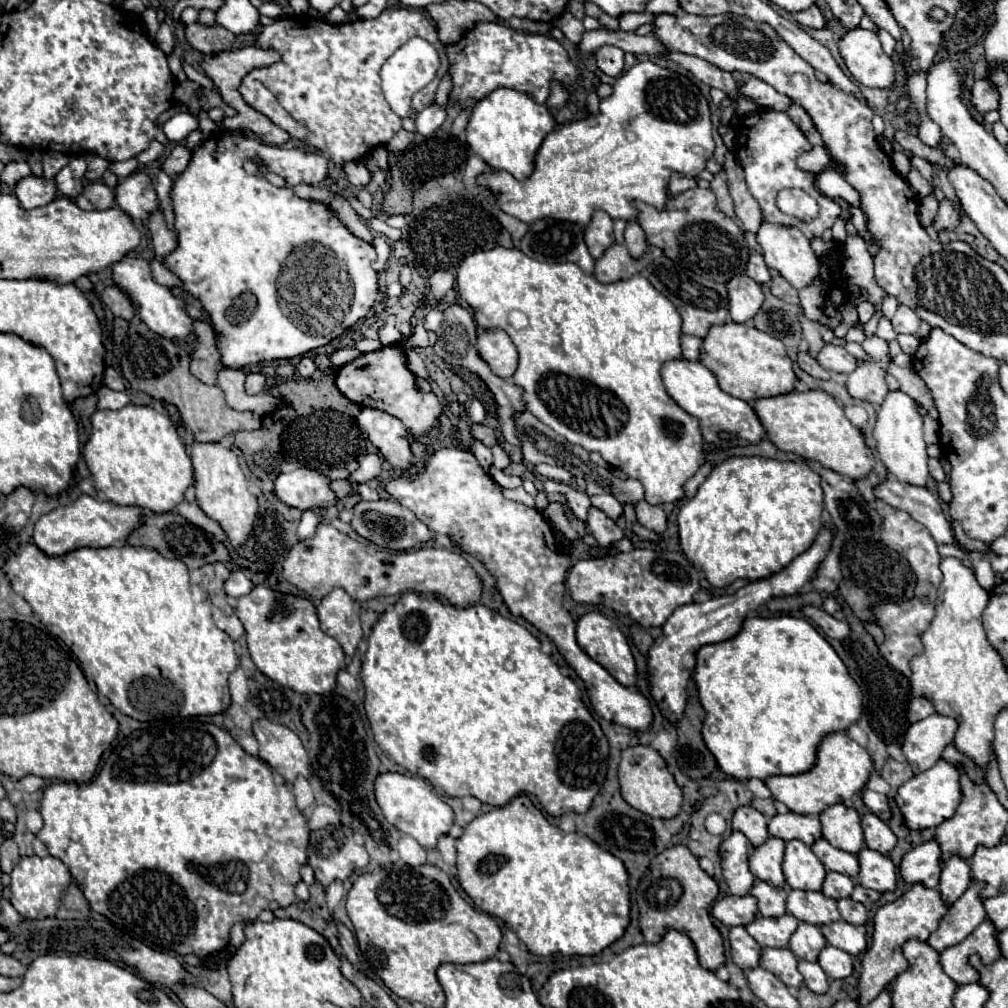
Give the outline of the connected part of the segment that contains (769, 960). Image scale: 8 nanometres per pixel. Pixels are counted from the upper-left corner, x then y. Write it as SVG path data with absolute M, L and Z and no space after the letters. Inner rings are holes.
M763 949L761 967L779 977L787 987L803 987L803 975L797 971L797 959L789 949Z

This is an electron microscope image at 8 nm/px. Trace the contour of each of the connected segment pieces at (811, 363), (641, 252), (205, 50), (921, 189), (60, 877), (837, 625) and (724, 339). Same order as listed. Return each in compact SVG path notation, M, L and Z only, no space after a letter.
M801 351L801 353L799 353L797 363L799 363L799 367L801 367L803 371L807 371L811 377L817 377L817 379L831 379L831 377L833 377L833 373L831 373L831 371L823 369L823 367L817 363L817 359L815 359L813 355L805 353L805 351Z
M631 221L625 229L625 241L627 241L627 251L633 259L643 259L647 255L649 243L645 237L645 231L637 221Z
M197 23L185 27L185 39L187 43L195 49L201 51L203 55L219 55L223 51L229 51L233 47L235 35L227 31L225 27L201 27Z
M913 167L913 169L909 171L909 175L907 175L907 183L909 183L909 187L913 189L913 193L917 193L919 199L927 197L929 191L931 191L931 185L921 177L921 173L919 173L915 167Z
M23 857L15 869L11 871L11 905L17 909L19 915L27 917L27 919L47 919L47 917L55 917L57 909L59 909L59 901L65 893L65 889L71 883L71 873L65 867L65 863L57 857Z
M805 607L803 609L805 617L809 617L827 637L831 639L849 639L851 635L851 629L849 629L849 623L845 621L837 621L835 617L831 617L825 609L817 609L817 607Z
M749 323L713 325L709 335L703 339L701 363L713 371L725 393L743 401L757 401L761 397L775 397L795 391L797 377L793 363L785 353L785 345Z

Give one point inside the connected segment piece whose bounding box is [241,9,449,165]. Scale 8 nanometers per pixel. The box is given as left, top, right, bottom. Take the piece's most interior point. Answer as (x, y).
(326, 91)

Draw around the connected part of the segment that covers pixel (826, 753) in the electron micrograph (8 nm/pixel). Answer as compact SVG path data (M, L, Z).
M831 733L827 735L817 751L817 763L811 771L803 775L775 775L765 779L765 785L771 789L773 799L785 803L793 813L805 813L805 815L819 815L827 807L835 803L843 803L851 799L855 793L859 793L871 775L873 761L865 747L855 743L847 733Z

